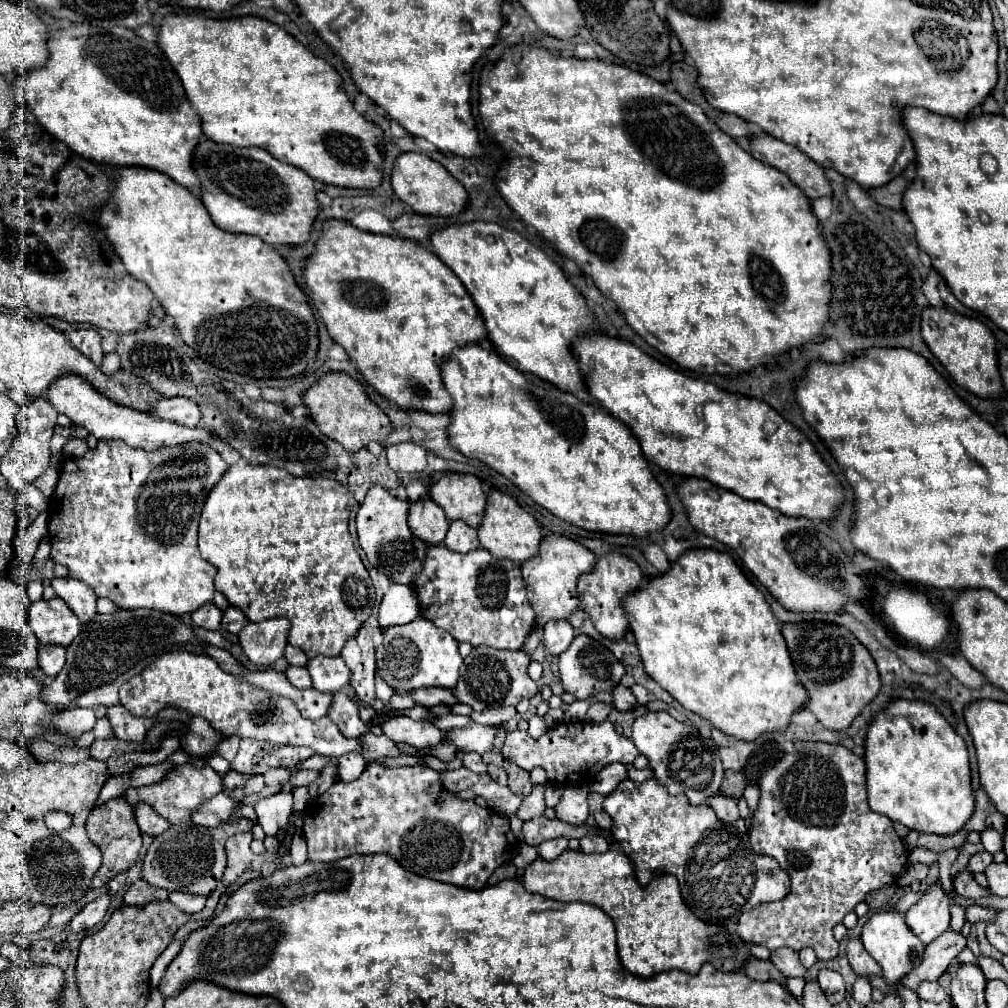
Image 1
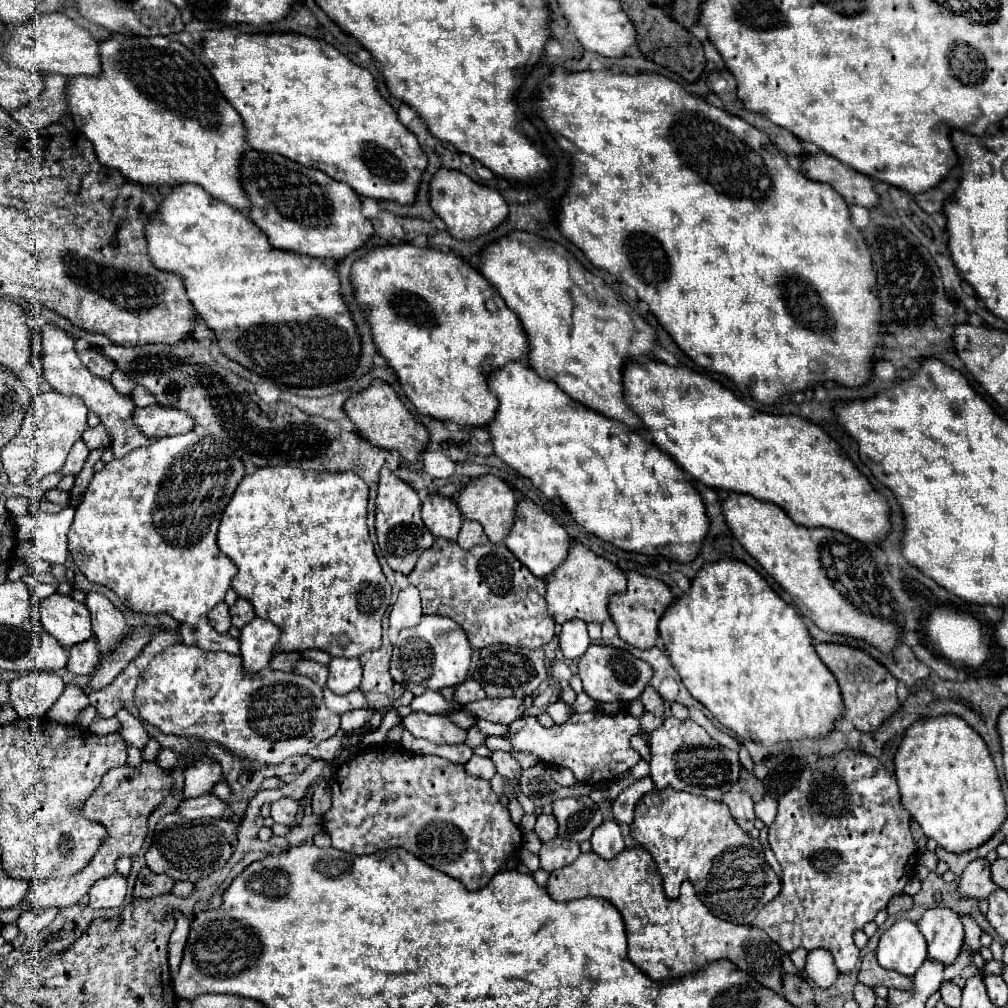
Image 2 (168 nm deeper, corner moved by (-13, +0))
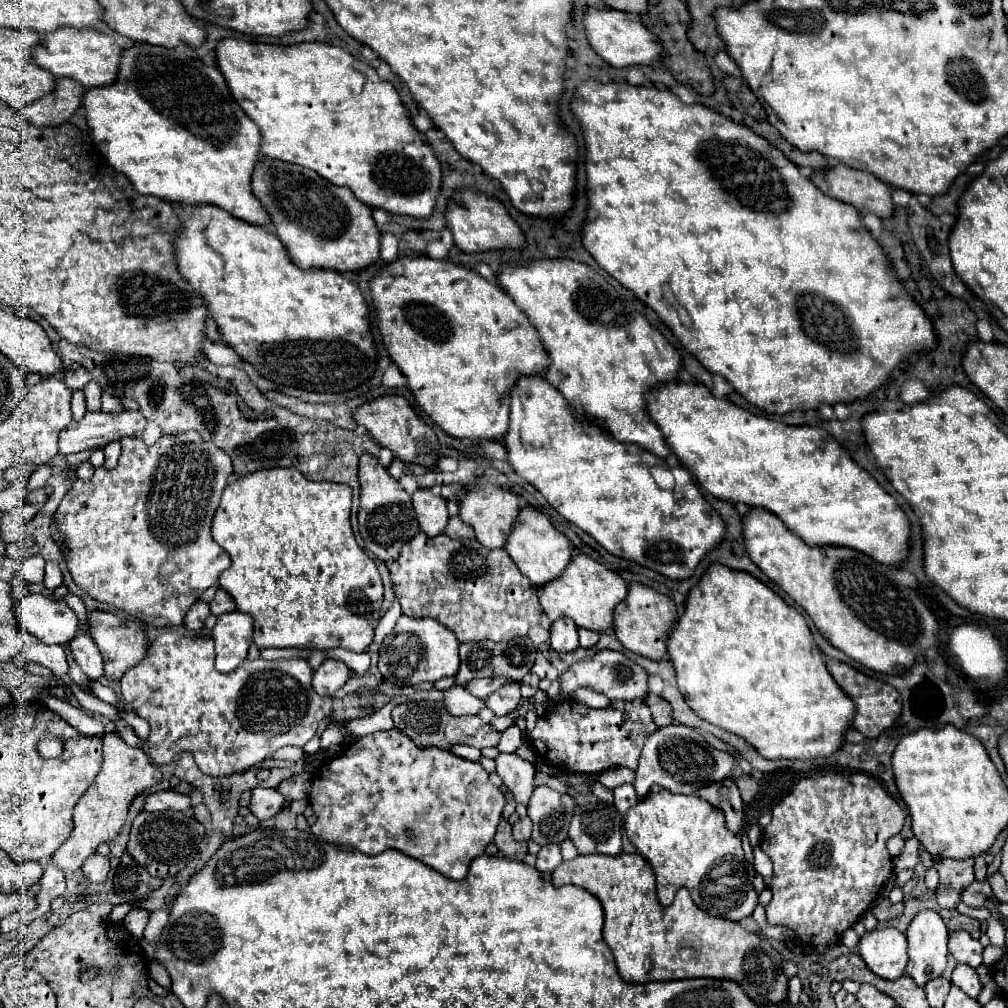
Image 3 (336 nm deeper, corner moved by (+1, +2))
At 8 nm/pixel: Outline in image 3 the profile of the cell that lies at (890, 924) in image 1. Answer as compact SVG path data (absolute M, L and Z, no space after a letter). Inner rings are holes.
M895 927L875 929L861 937L859 955L875 975L899 979L907 965L907 937Z

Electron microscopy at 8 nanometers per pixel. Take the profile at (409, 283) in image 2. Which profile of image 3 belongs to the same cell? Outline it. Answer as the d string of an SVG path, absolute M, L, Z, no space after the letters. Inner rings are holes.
M399 257L395 263L385 265L379 275L371 281L371 295L377 309L377 321L379 331L383 335L383 343L395 361L395 365L401 369L401 373L409 379L409 389L415 395L417 405L451 437L455 439L471 439L477 441L501 441L505 437L505 431L509 429L509 391L511 387L523 377L523 375L543 375L547 371L549 355L545 351L545 345L541 343L541 337L537 335L537 327L527 319L527 315L515 305L515 301L499 287L483 279L477 271L451 263L451 261L437 261L431 257Z

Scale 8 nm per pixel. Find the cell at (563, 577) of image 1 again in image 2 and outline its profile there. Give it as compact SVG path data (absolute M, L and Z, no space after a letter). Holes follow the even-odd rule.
M573 541L567 559L563 561L563 565L559 565L559 569L555 569L555 573L545 577L545 583L547 583L545 601L547 601L549 615L553 617L555 623L565 623L571 619L581 619L585 623L591 621L603 623L605 619L609 619L607 613L609 595L623 593L627 579L625 573L619 567L615 567L611 561L593 553L583 543Z

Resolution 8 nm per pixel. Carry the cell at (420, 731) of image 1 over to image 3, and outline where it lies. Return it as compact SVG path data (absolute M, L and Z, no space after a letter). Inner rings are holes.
M407 701L393 709L391 713L395 729L403 731L417 747L437 747L437 749L451 749L453 745L471 745L477 749L495 747L501 739L501 731L495 731L489 723L481 717L453 717L445 709L443 701Z

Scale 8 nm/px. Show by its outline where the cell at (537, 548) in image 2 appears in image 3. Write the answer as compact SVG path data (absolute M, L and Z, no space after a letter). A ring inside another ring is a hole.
M525 507L525 509L519 511L519 517L515 521L515 527L513 527L513 533L509 535L509 539L505 543L505 551L515 561L519 571L535 587L543 587L545 583L557 579L565 571L565 567L569 565L569 561L573 557L571 541L561 531L557 531L553 527L553 523L547 519L547 515L543 515L541 511L537 511L533 507Z

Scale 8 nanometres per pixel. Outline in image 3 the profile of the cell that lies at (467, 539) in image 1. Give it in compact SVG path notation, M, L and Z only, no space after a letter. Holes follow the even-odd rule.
M451 517L451 519L449 519L449 523L447 523L447 527L445 527L445 533L447 533L449 537L453 537L453 539L463 539L463 537L473 539L473 537L475 537L473 527L467 525L465 521L461 521L459 517Z

